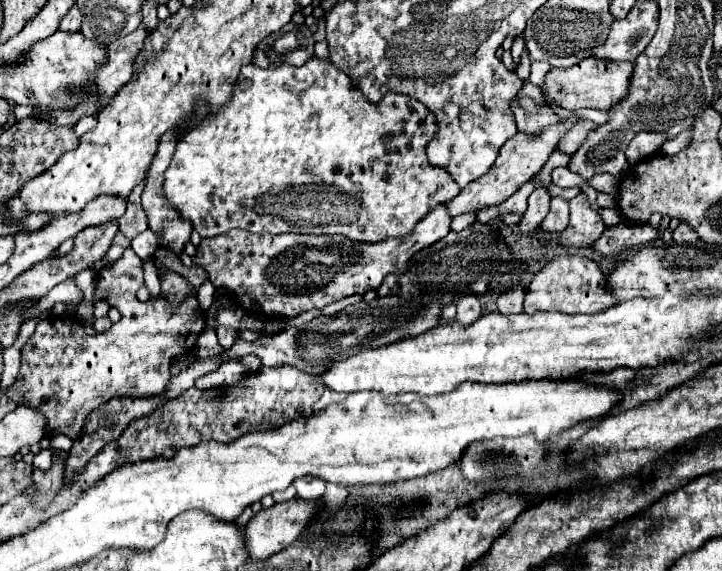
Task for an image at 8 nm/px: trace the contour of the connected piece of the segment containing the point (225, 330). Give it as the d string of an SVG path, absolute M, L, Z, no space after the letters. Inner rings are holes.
M224 325L216 327L216 335L218 335L218 341L224 349L228 349L238 339L238 331L232 329L232 327L224 327Z

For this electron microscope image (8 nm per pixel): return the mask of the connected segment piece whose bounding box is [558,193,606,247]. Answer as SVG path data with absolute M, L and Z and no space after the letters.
M580 193L570 201L570 223L560 233L558 245L588 247L602 235L604 229L606 229L606 225L602 223L598 213L594 209L590 209L586 195Z

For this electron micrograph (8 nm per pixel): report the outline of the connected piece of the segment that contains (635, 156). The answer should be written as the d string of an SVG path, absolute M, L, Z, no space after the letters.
M646 131L638 133L638 135L632 139L632 143L628 145L628 149L626 149L626 159L628 159L628 163L634 165L634 163L646 159L652 151L660 149L662 143L664 143L664 137L660 137L660 135L656 135L656 133L646 133Z

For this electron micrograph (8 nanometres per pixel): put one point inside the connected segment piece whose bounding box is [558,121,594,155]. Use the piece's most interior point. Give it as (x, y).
(575, 137)

